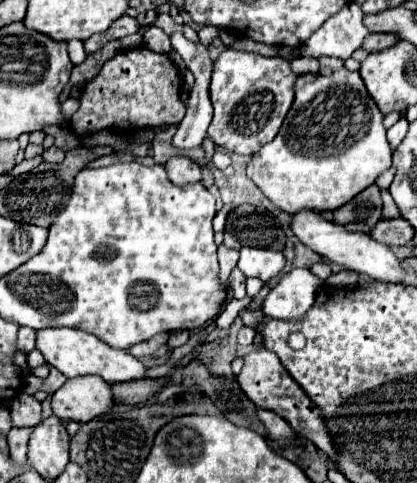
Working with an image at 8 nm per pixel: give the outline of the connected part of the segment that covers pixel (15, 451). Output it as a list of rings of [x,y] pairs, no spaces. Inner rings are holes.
[[[11,429],[7,433],[7,443],[9,443],[9,453],[11,459],[17,465],[23,465],[27,461],[27,441],[29,441],[31,429]]]

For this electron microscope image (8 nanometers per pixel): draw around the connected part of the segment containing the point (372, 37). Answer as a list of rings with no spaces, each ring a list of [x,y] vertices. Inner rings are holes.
[[[369,33],[369,37],[365,37],[363,41],[363,49],[367,49],[369,53],[373,51],[383,51],[385,47],[391,47],[397,39],[397,35],[391,35],[391,33]]]

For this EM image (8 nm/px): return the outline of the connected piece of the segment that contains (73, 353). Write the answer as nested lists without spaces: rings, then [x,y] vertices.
[[[55,327],[55,329],[41,329],[37,331],[37,349],[43,353],[45,361],[57,367],[65,377],[79,377],[79,375],[99,375],[107,383],[121,383],[129,379],[143,379],[147,377],[147,365],[133,357],[129,351],[117,351],[97,339],[95,335],[69,329],[69,327]]]

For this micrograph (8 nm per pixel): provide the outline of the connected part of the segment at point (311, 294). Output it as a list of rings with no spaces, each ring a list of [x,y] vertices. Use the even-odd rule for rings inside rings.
[[[293,269],[287,275],[283,275],[279,279],[279,283],[269,291],[269,295],[265,297],[265,301],[261,305],[261,311],[263,311],[263,315],[279,319],[279,321],[299,321],[311,309],[311,305],[315,301],[315,293],[321,285],[323,283],[309,269]]]

